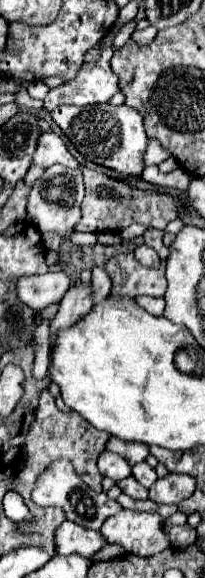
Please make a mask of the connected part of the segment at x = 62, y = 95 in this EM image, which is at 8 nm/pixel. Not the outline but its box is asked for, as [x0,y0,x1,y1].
[45,34,119,110]

